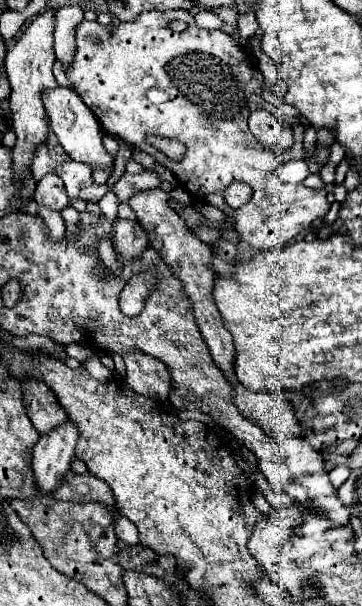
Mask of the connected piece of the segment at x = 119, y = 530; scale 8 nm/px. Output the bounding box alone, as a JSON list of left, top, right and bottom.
[115,520,137,544]

